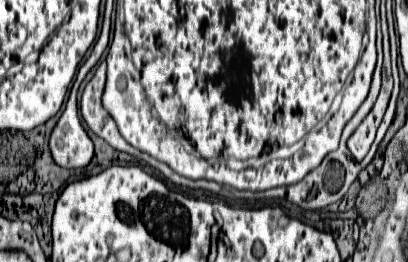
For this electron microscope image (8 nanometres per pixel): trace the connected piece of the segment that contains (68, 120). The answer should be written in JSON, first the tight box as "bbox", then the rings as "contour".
{"bbox":[50,34,108,168],"contour":[[[102,34],[102,36],[98,36],[98,40],[96,40],[96,42],[94,42],[94,46],[92,46],[92,54],[90,54],[80,65],[76,73],[64,112],[62,112],[60,120],[56,122],[56,126],[54,126],[54,130],[52,130],[52,134],[50,134],[50,154],[52,154],[52,158],[54,158],[54,162],[56,162],[58,166],[62,166],[62,168],[84,168],[84,166],[88,166],[88,162],[92,160],[94,144],[92,144],[92,140],[88,138],[88,134],[86,134],[86,130],[84,130],[84,126],[82,126],[79,115],[78,90],[88,72],[100,60],[100,56],[102,56],[102,52],[106,50],[106,46],[108,46],[108,36],[104,36],[104,34]]]}

